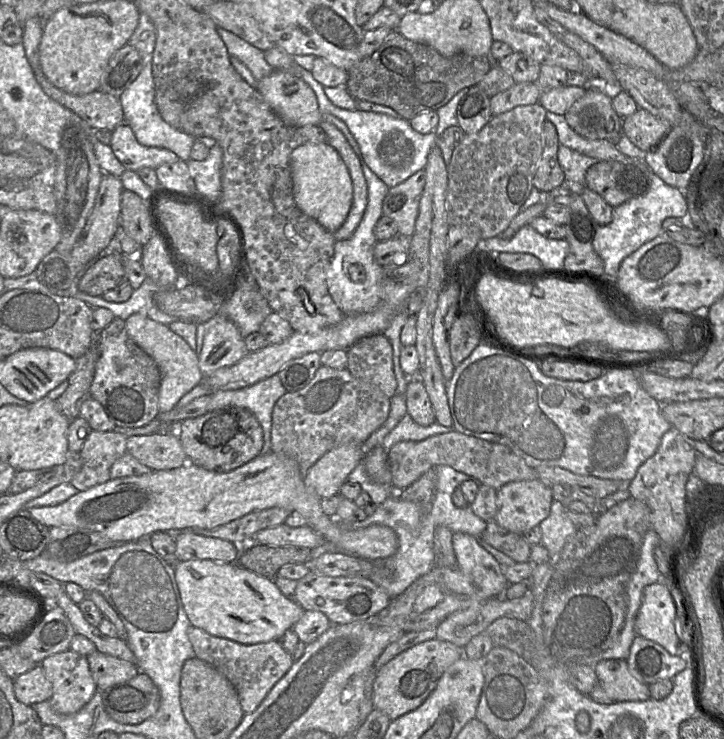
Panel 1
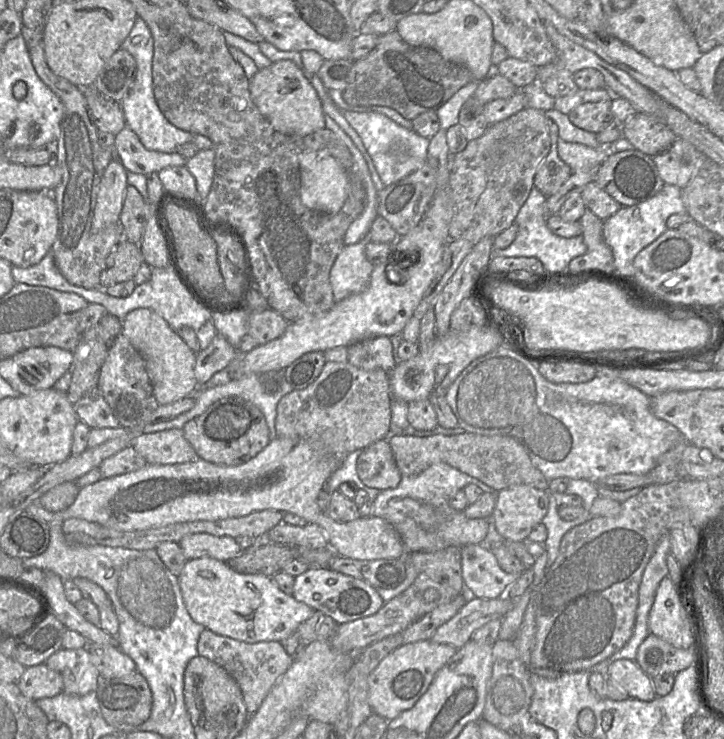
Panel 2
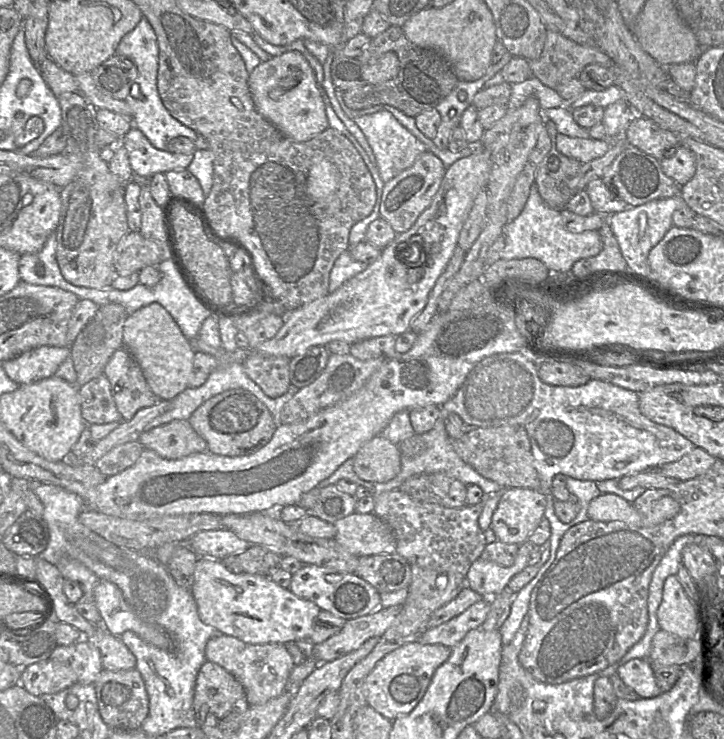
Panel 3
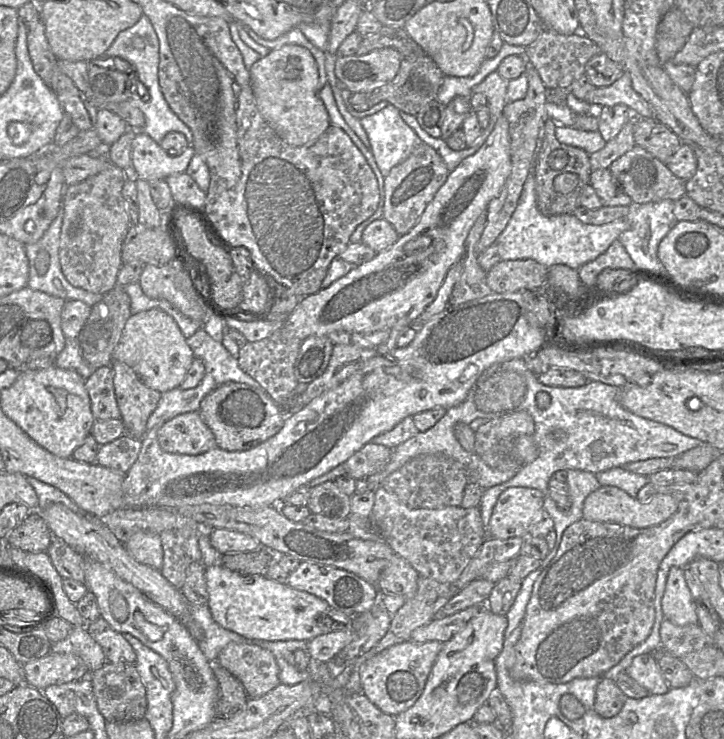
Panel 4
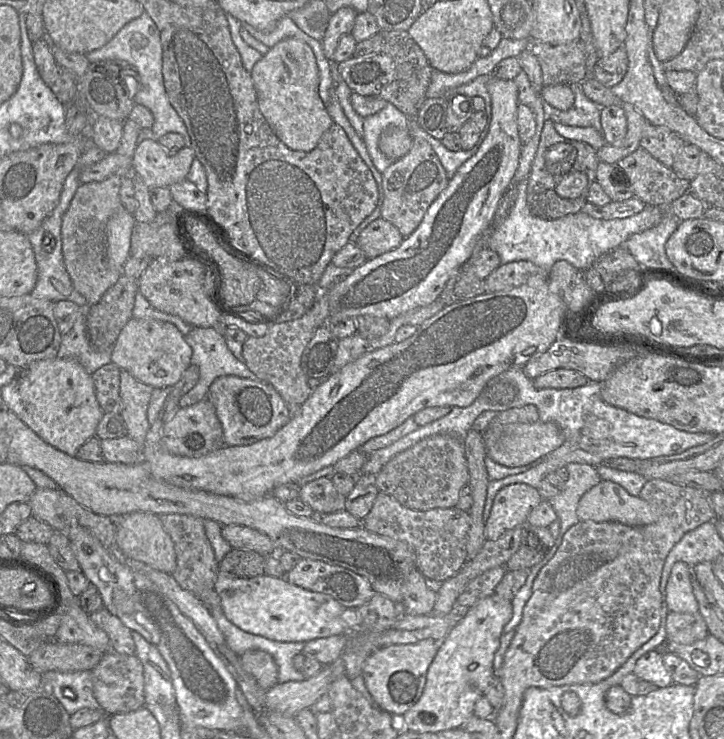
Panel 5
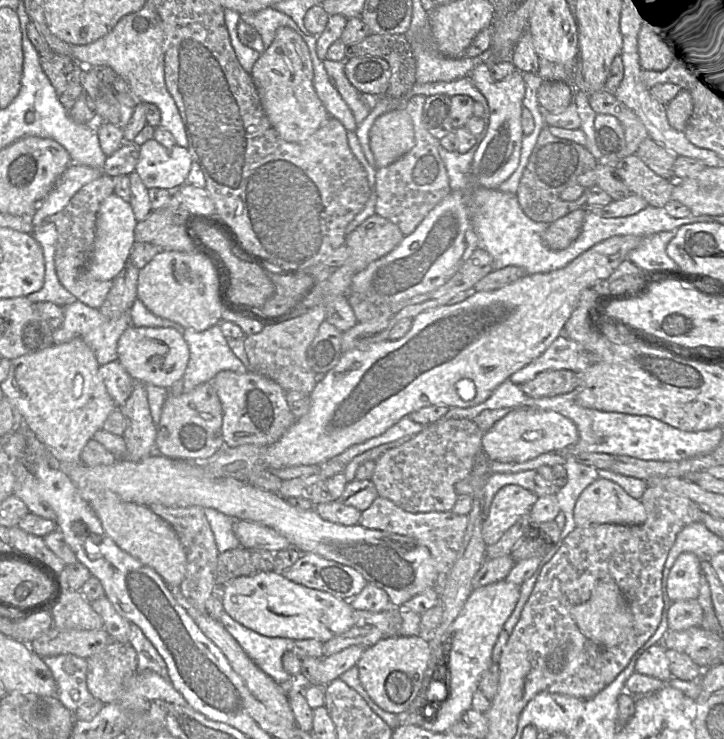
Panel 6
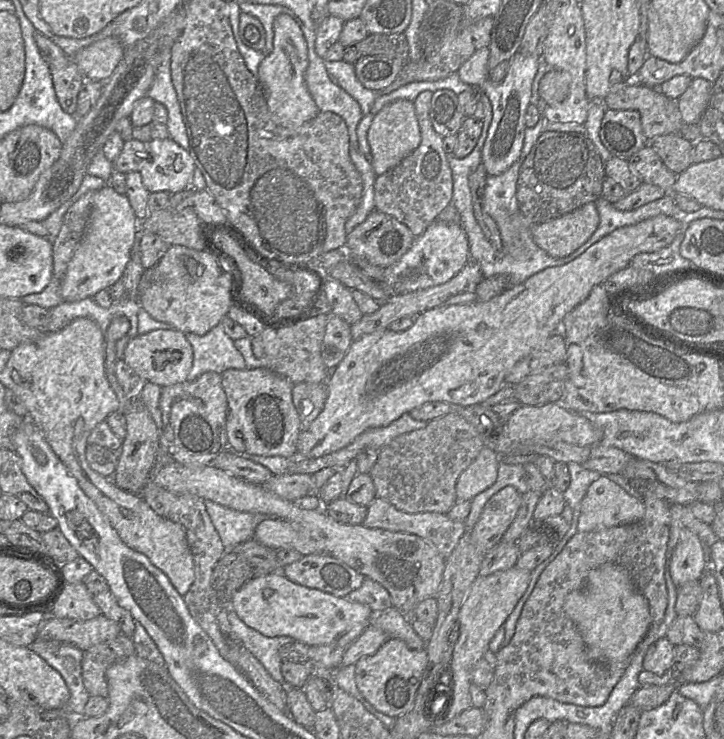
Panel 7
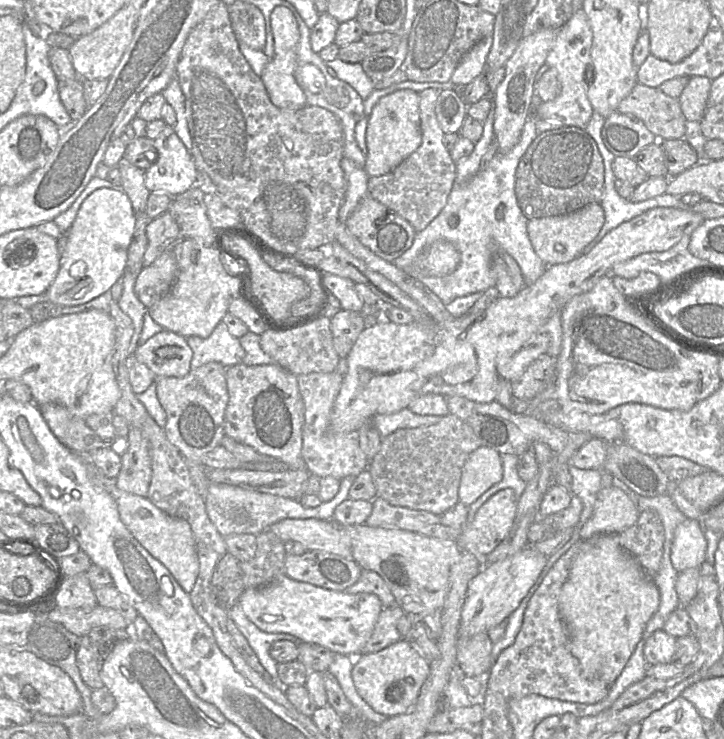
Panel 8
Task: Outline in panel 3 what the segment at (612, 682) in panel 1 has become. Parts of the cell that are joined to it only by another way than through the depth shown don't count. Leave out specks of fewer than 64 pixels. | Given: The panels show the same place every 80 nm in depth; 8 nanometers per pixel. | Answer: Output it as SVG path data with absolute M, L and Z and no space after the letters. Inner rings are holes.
M633 658L621 665L617 674L625 684L633 688L640 698L654 698L662 693L648 658Z

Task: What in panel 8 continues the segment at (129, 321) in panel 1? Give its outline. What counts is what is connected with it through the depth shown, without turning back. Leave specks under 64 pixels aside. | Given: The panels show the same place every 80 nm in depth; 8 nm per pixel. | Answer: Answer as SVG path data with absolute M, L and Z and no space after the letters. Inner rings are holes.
M163 330L144 344L138 345L133 353L157 377L183 378L190 371L192 350L185 337Z

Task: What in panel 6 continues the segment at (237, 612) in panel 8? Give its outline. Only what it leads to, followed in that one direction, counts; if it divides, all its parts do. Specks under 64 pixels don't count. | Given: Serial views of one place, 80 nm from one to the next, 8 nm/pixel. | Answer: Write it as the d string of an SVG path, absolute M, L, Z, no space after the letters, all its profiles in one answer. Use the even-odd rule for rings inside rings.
M225 611L219 622L238 642L250 659L276 683L284 684L292 678L282 666L282 657L291 650L294 640L261 635L238 623Z

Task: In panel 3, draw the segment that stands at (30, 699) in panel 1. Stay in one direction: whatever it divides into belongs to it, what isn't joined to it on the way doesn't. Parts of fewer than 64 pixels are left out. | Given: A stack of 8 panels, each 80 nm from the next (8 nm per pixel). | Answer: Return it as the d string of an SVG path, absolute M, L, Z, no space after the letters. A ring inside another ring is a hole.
M47 659L21 669L20 685L34 696L55 694L77 683L68 665Z

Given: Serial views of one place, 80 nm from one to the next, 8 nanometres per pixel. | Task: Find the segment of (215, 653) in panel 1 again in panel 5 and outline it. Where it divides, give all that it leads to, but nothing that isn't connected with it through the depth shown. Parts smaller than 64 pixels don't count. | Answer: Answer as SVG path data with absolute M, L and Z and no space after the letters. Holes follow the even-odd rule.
M249 650L239 655L239 661L243 670L252 676L264 691L278 683L277 665L267 652Z

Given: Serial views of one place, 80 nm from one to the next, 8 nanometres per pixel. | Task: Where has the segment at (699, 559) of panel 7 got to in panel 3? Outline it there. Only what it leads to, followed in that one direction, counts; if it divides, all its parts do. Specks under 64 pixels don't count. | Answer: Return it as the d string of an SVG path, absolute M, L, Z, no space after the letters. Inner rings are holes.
M676 574L669 575L663 586L661 604L657 610L662 630L680 638L695 638L699 628L699 615Z

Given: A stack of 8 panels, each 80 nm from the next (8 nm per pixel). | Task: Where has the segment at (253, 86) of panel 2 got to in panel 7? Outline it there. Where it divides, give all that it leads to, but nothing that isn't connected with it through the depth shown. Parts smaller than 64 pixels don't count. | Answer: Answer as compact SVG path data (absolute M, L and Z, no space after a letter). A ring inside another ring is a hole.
M288 14L275 18L273 30L273 50L260 63L257 79L264 90L270 113L285 126L300 126L320 112L304 78L308 67L307 44L300 26Z

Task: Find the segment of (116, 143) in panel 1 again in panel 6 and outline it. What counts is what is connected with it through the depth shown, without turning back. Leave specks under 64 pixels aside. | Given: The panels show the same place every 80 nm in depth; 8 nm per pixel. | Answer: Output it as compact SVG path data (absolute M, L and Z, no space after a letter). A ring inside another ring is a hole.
M154 138L140 146L135 171L147 189L175 191L187 183L192 158L187 148L167 148Z

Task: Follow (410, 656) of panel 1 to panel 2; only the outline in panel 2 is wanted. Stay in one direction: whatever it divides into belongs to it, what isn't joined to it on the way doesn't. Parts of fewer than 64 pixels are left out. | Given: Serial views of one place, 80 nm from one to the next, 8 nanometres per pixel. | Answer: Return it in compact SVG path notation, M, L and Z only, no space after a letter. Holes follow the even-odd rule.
M429 640L402 644L390 652L368 677L368 698L373 712L390 721L412 708L429 688L435 674L454 656L457 648Z

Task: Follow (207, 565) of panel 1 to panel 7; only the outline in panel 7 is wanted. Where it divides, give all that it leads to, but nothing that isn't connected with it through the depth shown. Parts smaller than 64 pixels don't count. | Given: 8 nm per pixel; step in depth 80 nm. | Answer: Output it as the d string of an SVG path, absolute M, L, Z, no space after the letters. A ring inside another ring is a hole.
M281 571L248 580L233 595L230 609L264 636L288 636L308 646L337 644L342 647L348 647L363 633L372 613L366 604L294 583Z

